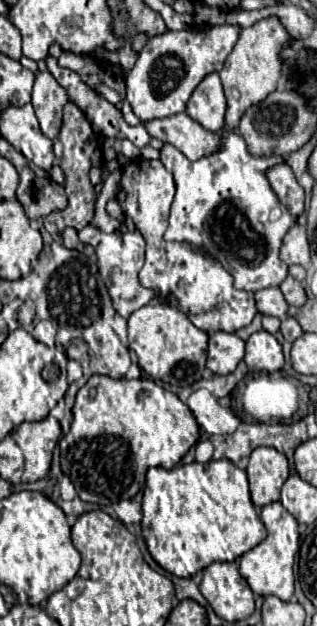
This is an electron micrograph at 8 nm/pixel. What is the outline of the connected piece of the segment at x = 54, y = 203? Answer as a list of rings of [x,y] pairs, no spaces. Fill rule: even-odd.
[[[46,176],[42,178],[34,178],[30,180],[30,184],[22,184],[18,190],[18,202],[24,206],[28,218],[42,218],[54,210],[64,210],[66,206],[66,196],[60,188],[60,192],[56,192],[54,182]]]

